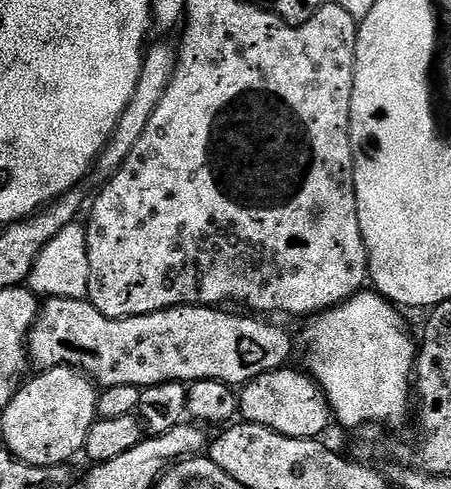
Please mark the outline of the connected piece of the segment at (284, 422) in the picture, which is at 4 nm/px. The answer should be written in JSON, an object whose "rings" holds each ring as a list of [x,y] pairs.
{"rings":[[[287,365],[272,373],[264,373],[238,391],[238,415],[247,423],[264,425],[284,437],[316,439],[325,436],[332,424],[330,403],[320,385],[305,370],[293,371]]]}

